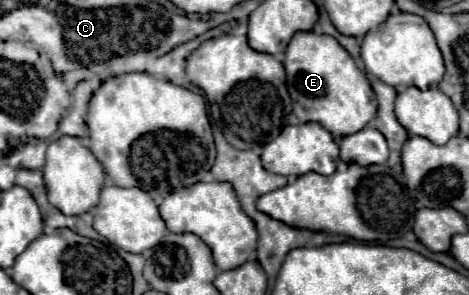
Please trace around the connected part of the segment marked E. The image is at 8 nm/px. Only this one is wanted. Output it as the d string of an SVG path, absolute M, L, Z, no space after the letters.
M313 31L295 35L285 51L283 65L293 99L293 113L301 123L317 121L333 137L345 137L363 129L377 113L377 99L371 83L355 65L353 57L331 35L317 35Z

